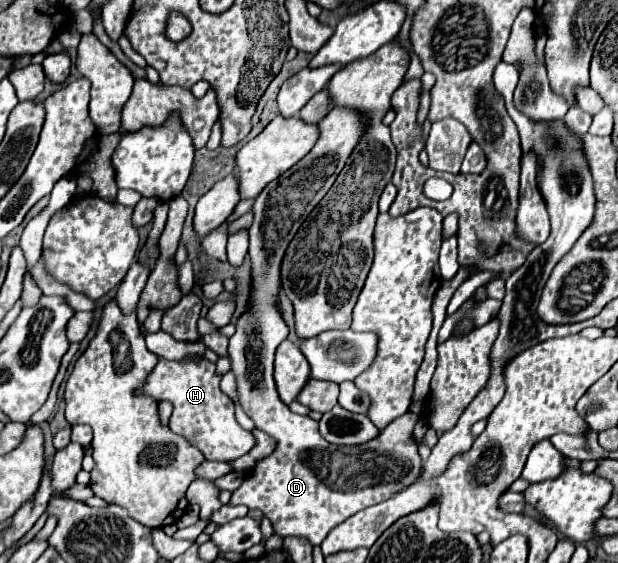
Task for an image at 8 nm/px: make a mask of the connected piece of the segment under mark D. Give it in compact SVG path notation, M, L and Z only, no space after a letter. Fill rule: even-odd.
M334 107L320 123L318 123L318 141L312 147L312 151L298 161L294 167L290 167L286 173L282 173L278 179L270 181L262 193L258 195L258 201L254 201L254 221L250 225L250 261L252 261L252 285L250 285L250 301L248 309L244 311L242 319L236 323L236 333L230 337L228 345L228 357L232 361L232 371L236 375L236 387L238 397L244 413L254 421L256 429L266 431L274 441L274 451L256 461L254 469L250 469L242 481L242 485L232 493L232 499L228 505L246 505L248 509L260 509L272 523L276 535L280 537L304 537L312 545L320 545L328 531L348 519L350 515L376 505L380 501L390 499L394 493L406 489L412 485L422 469L422 459L418 455L416 443L412 443L412 429L418 421L418 415L408 411L404 417L398 417L392 421L380 435L364 445L350 445L340 447L332 445L322 439L318 431L318 423L310 419L308 415L296 415L288 409L286 403L280 401L274 381L274 353L278 345L288 337L288 325L282 317L282 311L278 307L278 295L280 295L280 263L284 259L284 251L304 219L310 215L310 211L320 203L320 199L328 193L332 183L336 181L338 173L342 171L348 155L354 149L354 111L344 107Z

